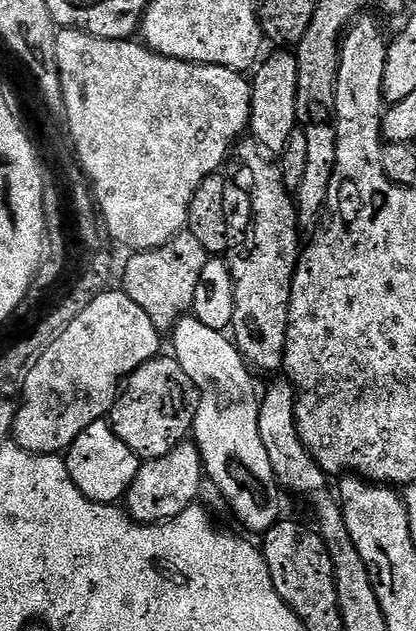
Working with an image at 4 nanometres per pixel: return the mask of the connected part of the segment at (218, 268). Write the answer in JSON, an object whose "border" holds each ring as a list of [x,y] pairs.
{"border":[[[209,259],[200,272],[199,283],[194,287],[192,315],[180,317],[171,331],[173,337],[173,356],[183,367],[187,377],[192,380],[194,390],[198,393],[193,411],[192,440],[201,452],[201,464],[206,478],[213,480],[213,485],[225,496],[227,504],[233,508],[235,516],[241,520],[245,529],[257,535],[263,535],[273,524],[282,520],[282,490],[277,484],[277,477],[271,467],[271,459],[267,459],[267,447],[263,447],[263,439],[259,435],[259,411],[261,397],[257,385],[253,382],[254,374],[236,345],[225,334],[216,329],[228,330],[233,324],[235,315],[235,287],[233,286],[233,270],[225,259]]]}

